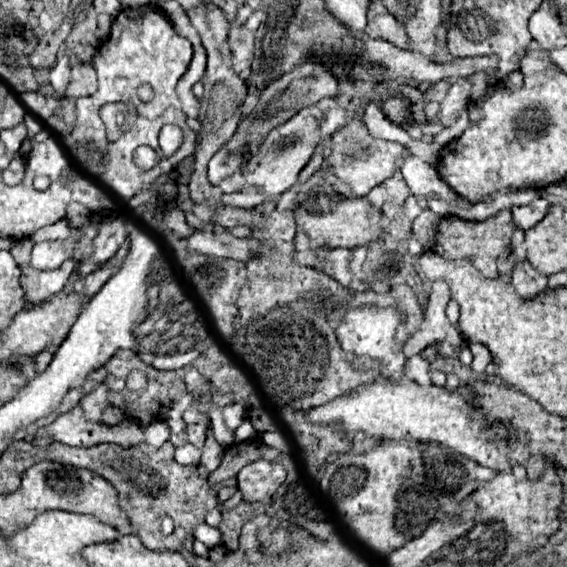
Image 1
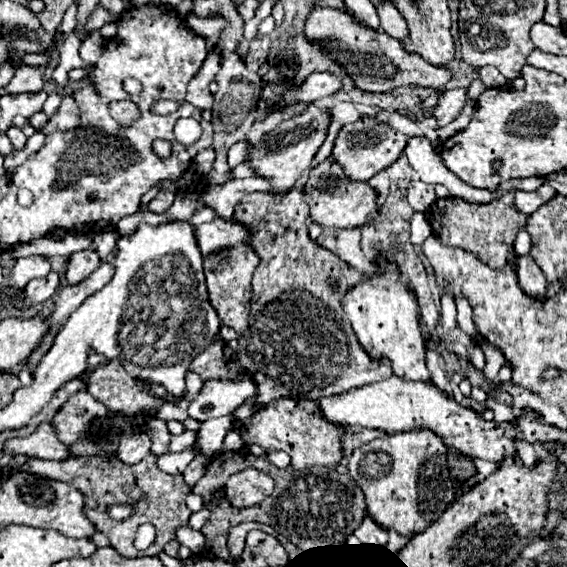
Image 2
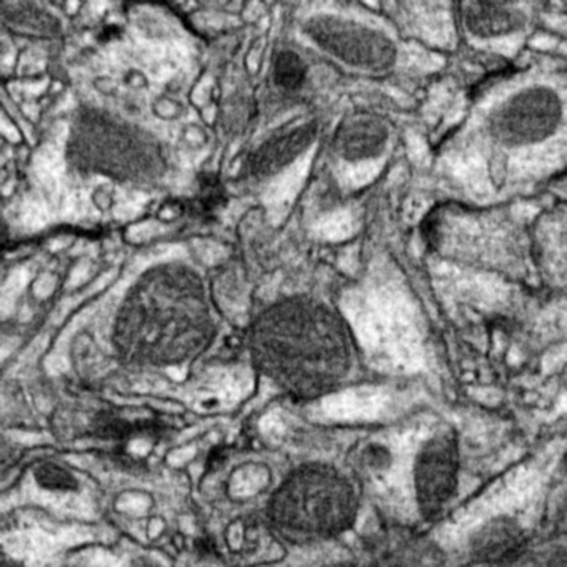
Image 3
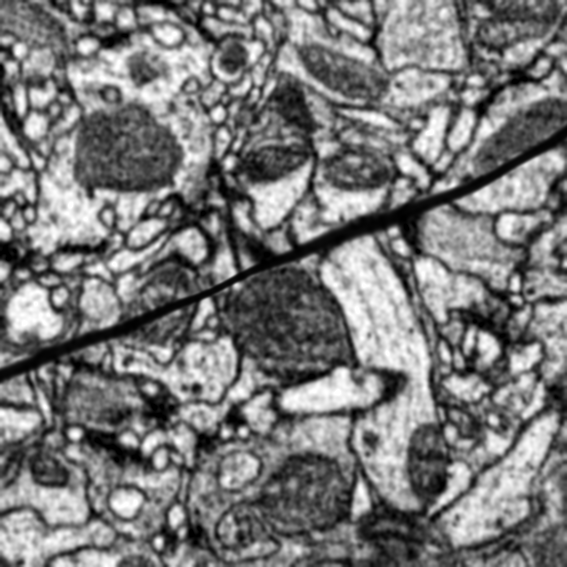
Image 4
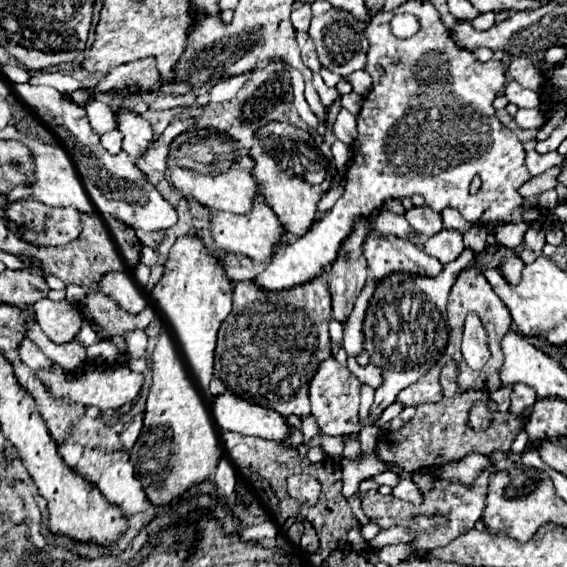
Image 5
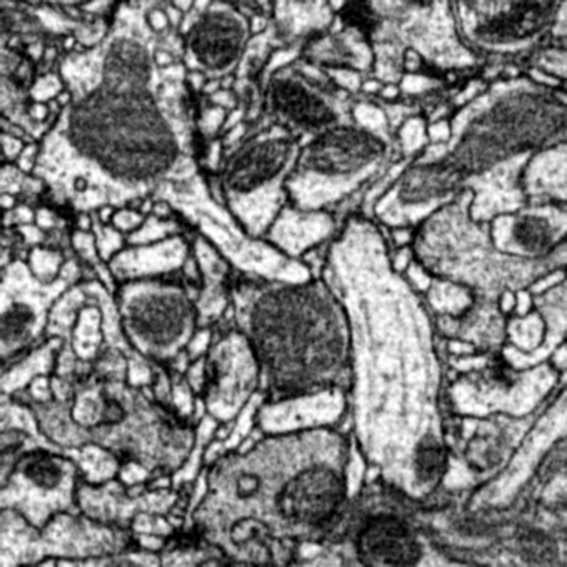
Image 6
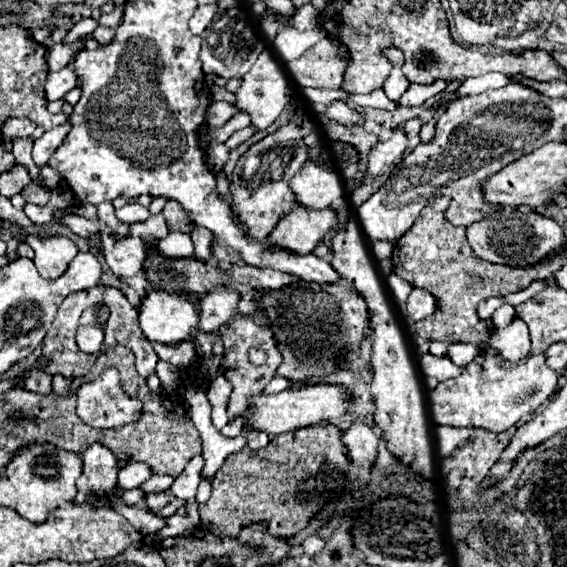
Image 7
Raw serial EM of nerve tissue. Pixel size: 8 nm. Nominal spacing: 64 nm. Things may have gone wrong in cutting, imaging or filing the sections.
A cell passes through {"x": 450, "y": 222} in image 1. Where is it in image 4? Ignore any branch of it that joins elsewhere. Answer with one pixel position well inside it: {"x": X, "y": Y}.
{"x": 466, "y": 244}

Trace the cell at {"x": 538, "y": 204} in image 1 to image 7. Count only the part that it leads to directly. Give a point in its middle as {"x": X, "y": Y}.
{"x": 515, "y": 238}

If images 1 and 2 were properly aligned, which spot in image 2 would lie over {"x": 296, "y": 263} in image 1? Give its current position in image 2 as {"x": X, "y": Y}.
{"x": 309, "y": 244}

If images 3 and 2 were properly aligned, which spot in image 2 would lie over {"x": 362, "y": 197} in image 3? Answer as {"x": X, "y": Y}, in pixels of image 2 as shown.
{"x": 363, "y": 186}

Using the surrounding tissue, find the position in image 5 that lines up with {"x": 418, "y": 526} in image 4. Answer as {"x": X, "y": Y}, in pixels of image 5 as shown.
{"x": 160, "y": 526}

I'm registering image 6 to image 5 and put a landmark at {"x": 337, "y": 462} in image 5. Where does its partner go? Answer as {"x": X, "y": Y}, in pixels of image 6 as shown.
{"x": 215, "y": 453}

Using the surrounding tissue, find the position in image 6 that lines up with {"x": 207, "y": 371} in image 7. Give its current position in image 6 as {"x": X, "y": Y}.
{"x": 195, "y": 375}

